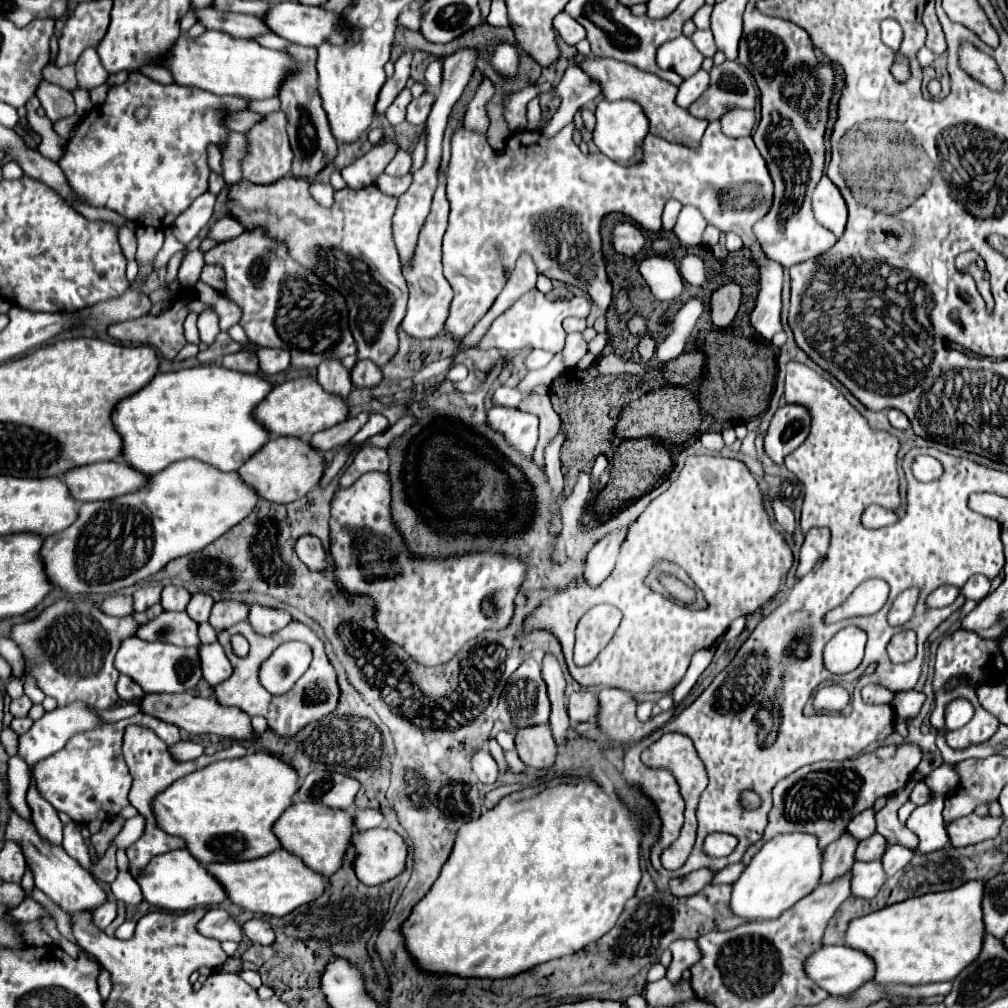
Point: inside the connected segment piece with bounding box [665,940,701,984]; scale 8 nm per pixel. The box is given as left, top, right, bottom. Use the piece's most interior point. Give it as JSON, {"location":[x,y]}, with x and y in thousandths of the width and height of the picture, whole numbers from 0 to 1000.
{"location":[680,944]}

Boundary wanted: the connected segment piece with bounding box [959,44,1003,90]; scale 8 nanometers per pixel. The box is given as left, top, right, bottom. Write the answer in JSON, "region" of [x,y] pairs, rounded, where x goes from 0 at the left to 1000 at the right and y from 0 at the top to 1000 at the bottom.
{"region":[[[953,44],[951,50],[951,58],[953,58],[953,65],[971,81],[977,81],[981,87],[985,89],[993,89],[995,87],[995,75],[989,67],[989,63],[983,60],[983,56],[975,54],[973,50],[969,50],[963,44]]]}

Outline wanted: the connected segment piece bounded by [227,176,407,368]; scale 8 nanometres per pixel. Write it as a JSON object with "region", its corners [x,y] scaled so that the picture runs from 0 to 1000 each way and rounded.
{"region":[[[283,175],[263,185],[247,183],[245,179],[239,179],[237,183],[229,183],[227,187],[229,187],[227,200],[225,200],[227,214],[237,218],[245,228],[253,224],[265,224],[267,234],[285,240],[289,254],[297,262],[311,268],[316,276],[320,276],[330,286],[334,286],[346,302],[346,323],[356,343],[354,355],[366,355],[376,365],[380,365],[394,349],[394,339],[396,339],[394,327],[404,306],[404,282],[398,272],[398,260],[388,234],[388,216],[394,206],[394,196],[380,192],[374,185],[368,183],[356,188],[340,187],[332,189],[330,204],[320,206],[307,194],[307,183],[291,175]]]}

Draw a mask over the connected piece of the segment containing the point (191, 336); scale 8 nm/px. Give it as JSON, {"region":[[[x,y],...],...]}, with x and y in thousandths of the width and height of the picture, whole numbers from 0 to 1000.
{"region":[[[189,310],[184,317],[184,335],[189,341],[197,341],[197,329],[195,329],[195,312]]]}

